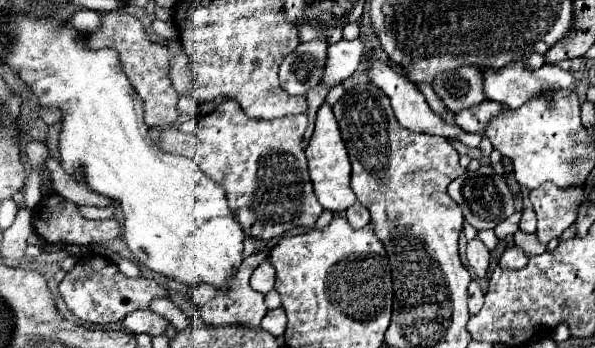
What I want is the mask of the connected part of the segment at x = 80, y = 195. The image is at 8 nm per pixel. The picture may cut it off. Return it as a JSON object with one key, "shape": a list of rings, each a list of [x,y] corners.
{"shape":[[[47,159],[47,169],[51,171],[51,181],[53,189],[57,195],[63,199],[75,203],[75,205],[95,205],[95,207],[107,207],[111,205],[111,199],[105,195],[99,195],[91,191],[81,179],[75,179],[73,175],[67,175],[57,159]]]}

